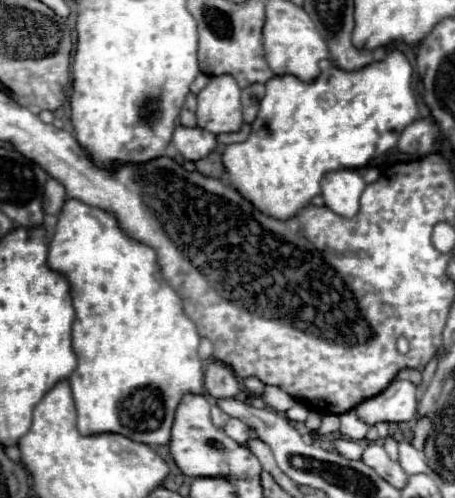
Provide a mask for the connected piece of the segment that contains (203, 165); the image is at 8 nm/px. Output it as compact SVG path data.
M212 152L208 154L206 158L198 160L196 162L196 170L204 176L210 176L210 178L222 178L224 174L224 166L222 166L222 154L220 152Z

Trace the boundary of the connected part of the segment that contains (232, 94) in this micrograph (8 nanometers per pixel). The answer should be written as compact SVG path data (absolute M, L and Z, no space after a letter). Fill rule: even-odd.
M230 74L212 76L210 84L196 96L196 120L198 126L218 134L238 132L242 126L240 86Z

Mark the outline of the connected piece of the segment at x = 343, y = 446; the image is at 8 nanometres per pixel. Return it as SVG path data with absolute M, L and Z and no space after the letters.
M336 438L336 440L334 440L334 446L336 446L336 450L338 450L344 458L350 458L350 460L360 460L366 444L364 444L364 442L346 440L346 438Z

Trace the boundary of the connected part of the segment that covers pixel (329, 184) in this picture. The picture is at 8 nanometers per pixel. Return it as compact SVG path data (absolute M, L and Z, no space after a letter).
M336 170L322 178L322 198L326 206L344 218L354 218L364 188L366 182L356 170Z

